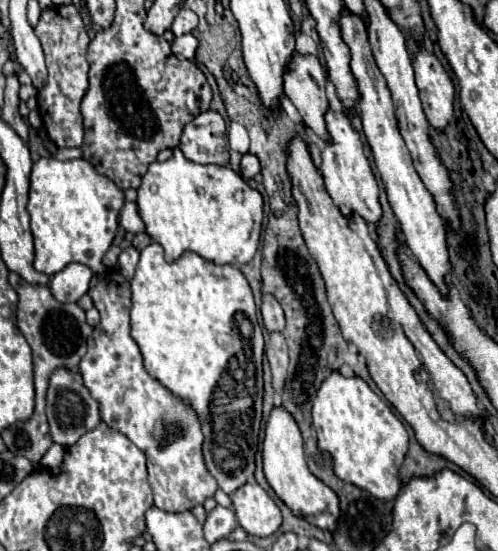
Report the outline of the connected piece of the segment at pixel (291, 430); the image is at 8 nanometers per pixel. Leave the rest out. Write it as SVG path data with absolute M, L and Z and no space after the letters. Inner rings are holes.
M274 407L268 417L264 443L262 443L262 463L264 463L264 475L268 479L268 485L292 509L294 515L304 517L306 521L310 521L320 529L328 529L328 531L336 529L336 521L340 517L338 497L330 487L326 487L320 479L316 479L308 471L300 427L294 421L294 417L288 411L284 411L284 407Z

